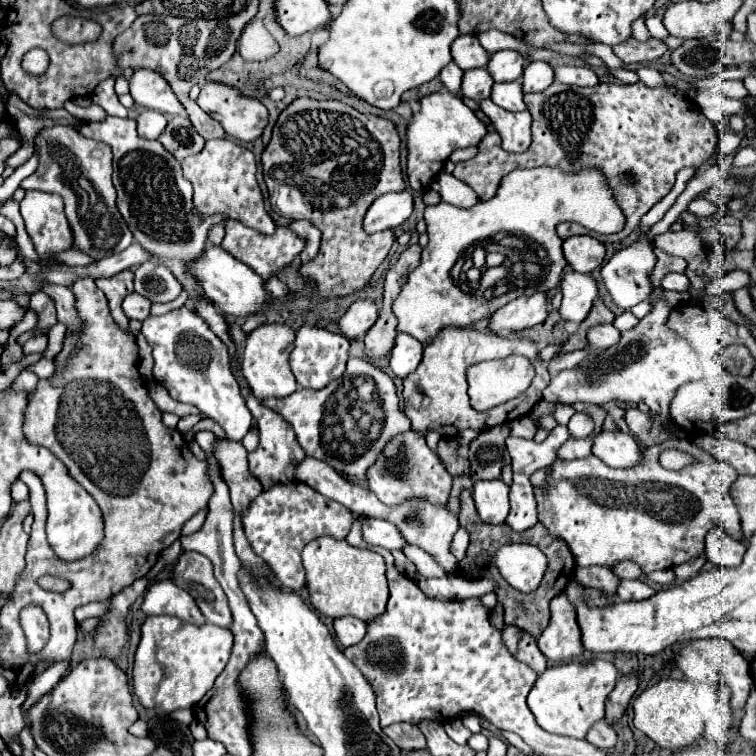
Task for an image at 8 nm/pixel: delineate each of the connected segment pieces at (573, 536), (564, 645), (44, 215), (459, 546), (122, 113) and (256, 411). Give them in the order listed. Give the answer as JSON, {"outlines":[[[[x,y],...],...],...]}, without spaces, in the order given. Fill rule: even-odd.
{"outlines":[[[[670,439],[644,449],[644,459],[634,469],[612,469],[594,455],[576,461],[556,461],[548,465],[548,483],[534,487],[534,495],[538,503],[538,521],[548,529],[550,535],[566,541],[570,551],[574,551],[578,567],[612,567],[620,561],[634,561],[642,567],[644,573],[652,573],[656,569],[676,567],[690,561],[692,557],[702,555],[704,537],[716,525],[724,525],[724,529],[734,539],[742,539],[740,515],[730,495],[732,483],[736,479],[738,471],[734,467],[712,459],[712,455],[698,449],[692,441]],[[664,449],[684,451],[694,457],[694,463],[680,471],[664,469],[658,461]]],[[[560,593],[552,599],[550,611],[552,617],[538,639],[538,649],[552,661],[570,661],[584,651],[576,609],[572,609],[568,597]]],[[[26,191],[20,203],[20,213],[24,217],[26,231],[42,257],[42,263],[52,263],[50,253],[72,247],[72,229],[64,215],[64,203],[60,195]]],[[[460,527],[460,529],[456,531],[456,535],[454,535],[454,541],[452,541],[452,555],[454,555],[458,561],[464,559],[464,553],[466,553],[468,543],[470,543],[470,537],[468,537],[468,533]]],[[[108,77],[106,81],[102,81],[94,93],[92,93],[92,101],[96,105],[100,105],[108,115],[116,115],[116,117],[128,117],[128,109],[122,107],[122,103],[118,101],[118,95],[114,91],[114,79]]],[[[248,393],[246,403],[248,403],[248,409],[254,415],[258,427],[260,427],[260,443],[258,443],[258,447],[252,453],[248,453],[248,463],[250,463],[252,475],[256,475],[260,479],[264,489],[268,489],[268,487],[272,487],[276,483],[296,481],[294,467],[306,455],[304,455],[304,449],[296,443],[296,433],[292,431],[292,425],[288,421],[284,421],[284,417],[278,415],[276,411],[264,407],[262,401],[258,397],[254,397],[252,393]]]]}

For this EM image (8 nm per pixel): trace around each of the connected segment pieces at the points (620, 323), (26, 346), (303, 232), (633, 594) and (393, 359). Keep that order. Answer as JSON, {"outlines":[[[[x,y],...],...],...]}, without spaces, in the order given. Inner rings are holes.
{"outlines":[[[[624,311],[622,315],[618,315],[616,319],[614,319],[614,327],[616,329],[620,329],[620,331],[628,331],[628,329],[632,329],[632,327],[636,327],[636,323],[638,323],[640,319],[638,317],[634,317],[634,313],[632,311]]],[[[39,331],[38,336],[31,337],[23,344],[22,349],[26,355],[32,353],[39,353],[45,351],[47,343],[47,334],[43,331]]],[[[294,221],[294,223],[290,223],[290,229],[294,233],[298,231],[298,235],[308,241],[308,247],[302,253],[302,263],[312,261],[316,257],[316,253],[318,253],[318,247],[320,247],[320,231],[308,221]]],[[[620,581],[618,599],[620,601],[644,601],[650,599],[656,591],[644,581]]],[[[398,333],[396,345],[390,351],[390,367],[398,377],[406,377],[416,371],[416,367],[422,361],[422,345],[420,341],[412,339],[410,335]]]]}

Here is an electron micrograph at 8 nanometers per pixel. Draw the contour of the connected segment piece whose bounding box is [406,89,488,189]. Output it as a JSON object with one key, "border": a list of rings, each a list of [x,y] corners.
{"border":[[[442,89],[438,93],[430,93],[420,101],[420,111],[414,113],[408,125],[408,183],[412,189],[426,189],[430,181],[442,171],[450,153],[460,147],[478,145],[486,135],[486,125],[474,115],[474,111],[464,105],[464,101]]]}

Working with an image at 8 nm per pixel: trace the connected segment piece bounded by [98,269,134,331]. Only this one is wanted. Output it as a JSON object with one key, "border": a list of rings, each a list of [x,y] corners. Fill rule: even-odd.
{"border":[[[130,269],[122,271],[122,273],[116,273],[114,277],[108,277],[108,279],[98,279],[98,287],[108,297],[112,319],[125,331],[129,331],[129,319],[120,305],[122,305],[122,299],[126,295],[134,293],[134,283],[132,281],[134,281],[134,273]]]}

